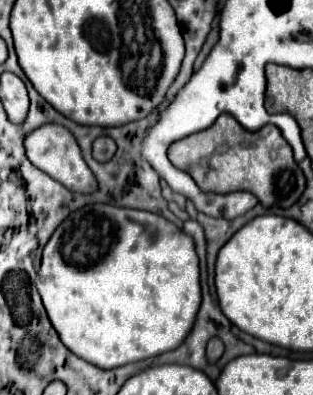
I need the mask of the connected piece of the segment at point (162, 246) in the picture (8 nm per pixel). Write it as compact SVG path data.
M89 205L65 219L43 249L37 287L61 341L81 359L115 369L177 349L193 331L201 307L195 241L161 215L113 205Z

